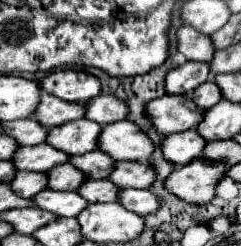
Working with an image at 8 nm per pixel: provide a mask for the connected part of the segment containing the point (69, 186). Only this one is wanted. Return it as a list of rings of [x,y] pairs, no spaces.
[[[72,164],[56,166],[56,170],[48,170],[48,188],[52,190],[78,190],[78,186],[86,180],[80,170],[76,170]]]

